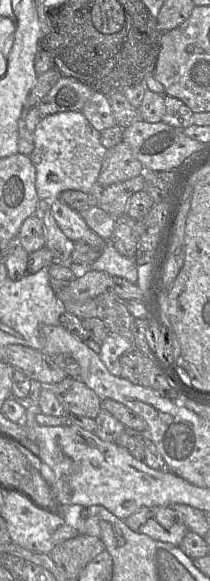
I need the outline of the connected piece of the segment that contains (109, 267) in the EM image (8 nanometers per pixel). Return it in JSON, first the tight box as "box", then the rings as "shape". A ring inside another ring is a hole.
{"box":[84,243,137,283],"shape":[[[107,243],[101,256],[84,269],[104,271],[113,277],[121,277],[131,283],[137,283],[137,265],[134,258],[121,255],[111,243]]]}

